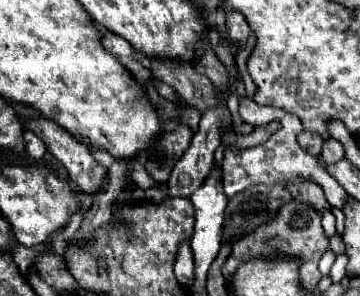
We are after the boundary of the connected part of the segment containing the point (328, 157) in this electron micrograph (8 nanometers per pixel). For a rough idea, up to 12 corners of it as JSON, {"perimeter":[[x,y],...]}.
{"perimeter":[[334,138],[326,140],[318,160],[336,164],[344,158],[344,148]]}

